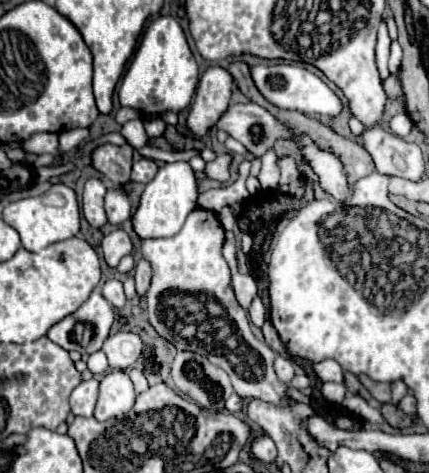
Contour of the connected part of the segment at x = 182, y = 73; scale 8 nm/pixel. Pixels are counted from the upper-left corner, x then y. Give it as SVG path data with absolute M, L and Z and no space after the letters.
M159 16L147 26L143 40L123 76L119 88L119 102L121 106L137 108L143 114L143 118L159 116L165 110L179 112L191 104L197 82L197 62L191 54L191 48L181 26L171 16Z

